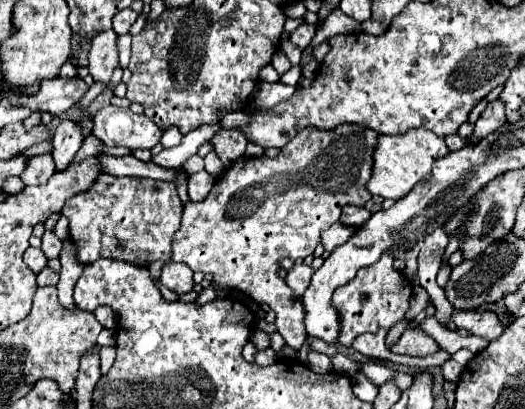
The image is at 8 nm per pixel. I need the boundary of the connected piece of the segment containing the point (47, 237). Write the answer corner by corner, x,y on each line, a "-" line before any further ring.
46,229
44,235
42,235
42,251
48,259
54,259
60,255
60,249
62,249
62,241
56,237
54,231

